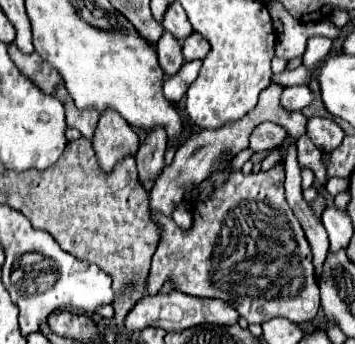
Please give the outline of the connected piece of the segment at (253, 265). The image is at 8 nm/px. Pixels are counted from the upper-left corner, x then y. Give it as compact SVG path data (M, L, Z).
M276 164L268 172L244 174L234 172L228 182L214 190L208 200L194 206L194 224L190 230L180 230L172 218L164 218L152 212L152 220L164 226L162 242L152 256L152 268L148 274L150 294L156 294L166 278L176 282L176 288L202 298L220 298L232 304L242 318L250 324L262 324L276 316L284 316L294 324L310 322L320 308L318 282L314 276L310 244L302 232L298 218L284 198L284 164Z

